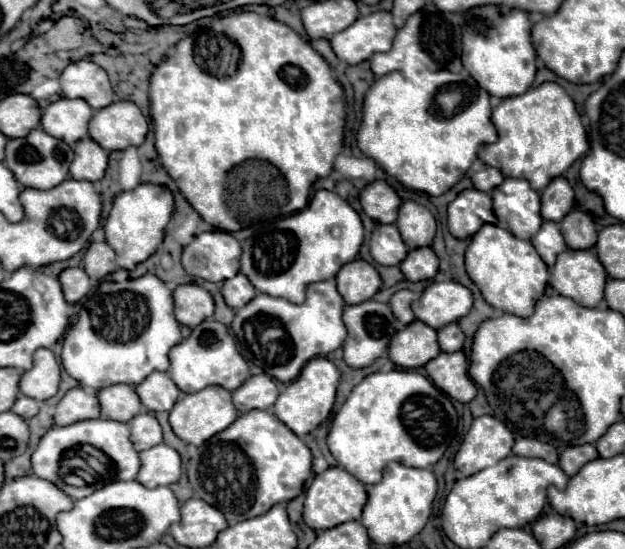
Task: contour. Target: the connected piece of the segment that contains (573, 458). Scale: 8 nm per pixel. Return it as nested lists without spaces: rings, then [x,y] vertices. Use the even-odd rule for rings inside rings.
[[[581,445],[581,447],[567,447],[561,455],[559,455],[559,467],[563,469],[565,475],[575,475],[575,471],[579,471],[579,467],[583,467],[583,463],[589,463],[591,459],[597,459],[599,453],[595,451],[593,445]]]

